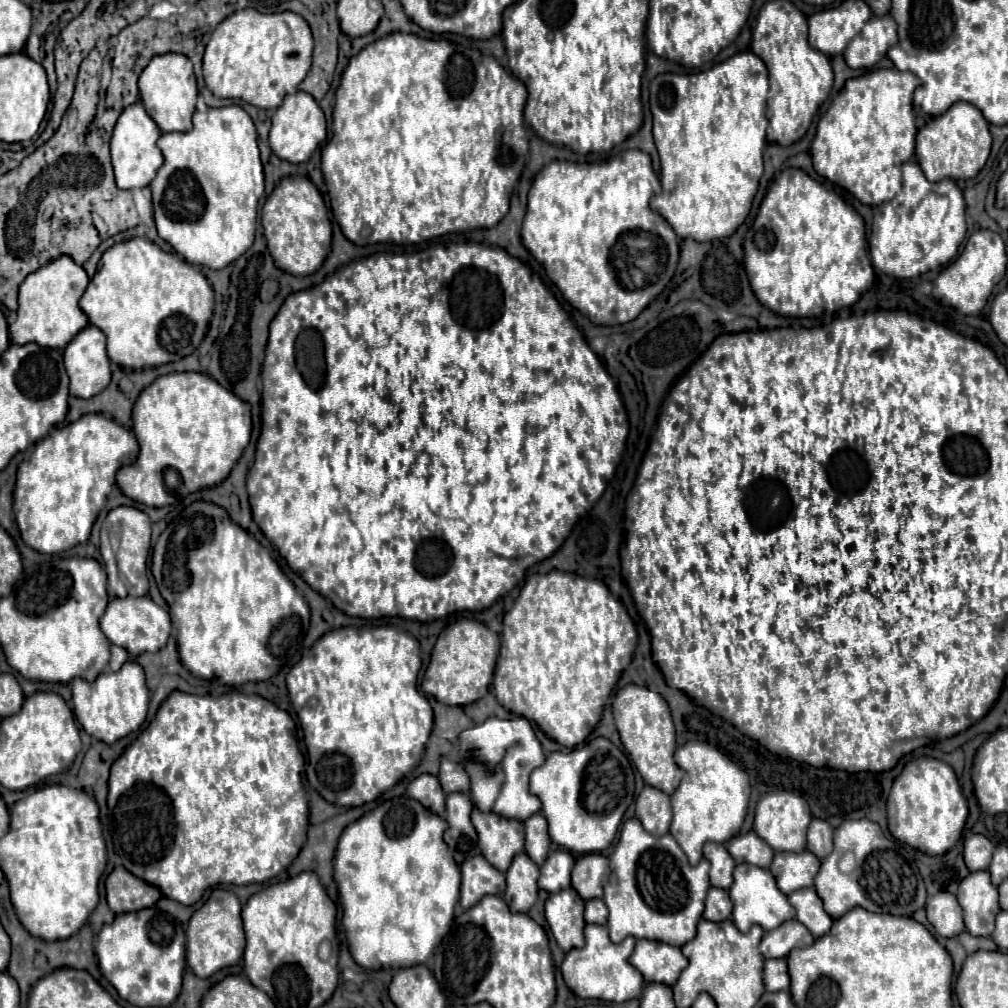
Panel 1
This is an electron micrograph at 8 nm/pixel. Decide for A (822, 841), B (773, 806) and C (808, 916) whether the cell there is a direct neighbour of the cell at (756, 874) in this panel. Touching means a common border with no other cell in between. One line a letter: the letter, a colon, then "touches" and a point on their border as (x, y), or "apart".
A: apart
B: apart
C: touches (791, 906)

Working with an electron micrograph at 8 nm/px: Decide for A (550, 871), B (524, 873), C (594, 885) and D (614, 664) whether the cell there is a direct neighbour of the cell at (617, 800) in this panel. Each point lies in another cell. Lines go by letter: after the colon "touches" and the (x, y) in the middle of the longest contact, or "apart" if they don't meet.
A: touches (566, 850)
B: apart
C: touches (589, 853)
D: touches (579, 745)

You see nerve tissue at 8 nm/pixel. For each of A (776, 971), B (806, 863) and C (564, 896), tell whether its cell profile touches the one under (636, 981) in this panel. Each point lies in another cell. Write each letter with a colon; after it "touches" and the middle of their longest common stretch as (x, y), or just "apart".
A: apart
B: apart
C: touches (582, 944)

